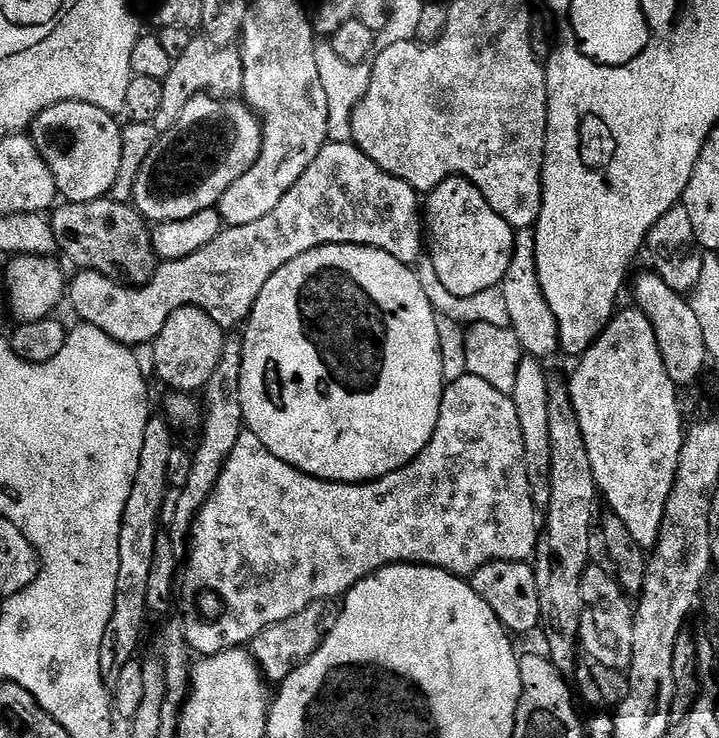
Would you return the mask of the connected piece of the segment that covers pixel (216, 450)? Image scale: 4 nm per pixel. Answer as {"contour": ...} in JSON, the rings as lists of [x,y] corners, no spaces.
{"contour":[[[229,335],[224,342],[224,353],[218,362],[216,369],[202,389],[202,424],[204,429],[200,432],[200,445],[192,456],[192,465],[188,468],[188,477],[180,488],[172,508],[176,512],[199,512],[201,505],[208,500],[220,472],[224,468],[226,458],[230,450],[234,448],[234,442],[240,437],[245,427],[242,406],[240,405],[240,371],[242,370],[242,350],[244,349],[239,335]]]}

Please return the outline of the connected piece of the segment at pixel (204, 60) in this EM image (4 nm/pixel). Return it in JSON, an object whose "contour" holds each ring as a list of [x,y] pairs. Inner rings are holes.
{"contour":[[[194,38],[182,54],[173,63],[170,74],[162,82],[162,106],[156,111],[154,121],[157,129],[172,127],[176,117],[186,106],[188,100],[201,94],[236,94],[242,89],[242,58],[239,51],[232,46],[217,46],[207,39]]]}

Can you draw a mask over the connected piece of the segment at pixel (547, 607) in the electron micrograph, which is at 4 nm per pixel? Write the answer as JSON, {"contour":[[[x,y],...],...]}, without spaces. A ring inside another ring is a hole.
{"contour":[[[551,381],[548,385],[549,404],[549,498],[548,509],[542,512],[542,527],[536,538],[534,567],[538,584],[540,628],[548,643],[546,655],[563,674],[576,671],[578,641],[580,639],[580,573],[589,563],[588,527],[592,524],[592,503],[598,500],[596,483],[590,462],[586,458],[586,444],[582,442],[577,418],[573,414],[567,385]]]}

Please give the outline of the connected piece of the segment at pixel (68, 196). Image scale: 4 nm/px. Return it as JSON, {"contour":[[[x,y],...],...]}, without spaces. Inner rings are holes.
{"contour":[[[73,100],[51,104],[48,108],[41,109],[34,117],[30,125],[32,141],[42,154],[46,166],[50,166],[50,174],[54,174],[57,193],[67,203],[81,204],[91,200],[102,200],[111,193],[122,164],[122,124],[116,120],[119,119],[113,113],[98,110],[98,106]]]}

